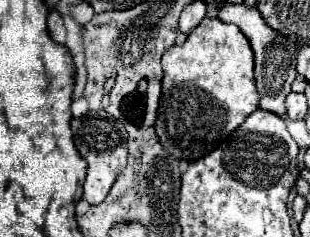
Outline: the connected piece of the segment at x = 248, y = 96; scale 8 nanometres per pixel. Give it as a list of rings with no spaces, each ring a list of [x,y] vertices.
[[[204,17],[180,47],[162,55],[162,69],[162,95],[154,129],[160,145],[174,159],[198,161],[258,109],[252,47],[236,25]]]

